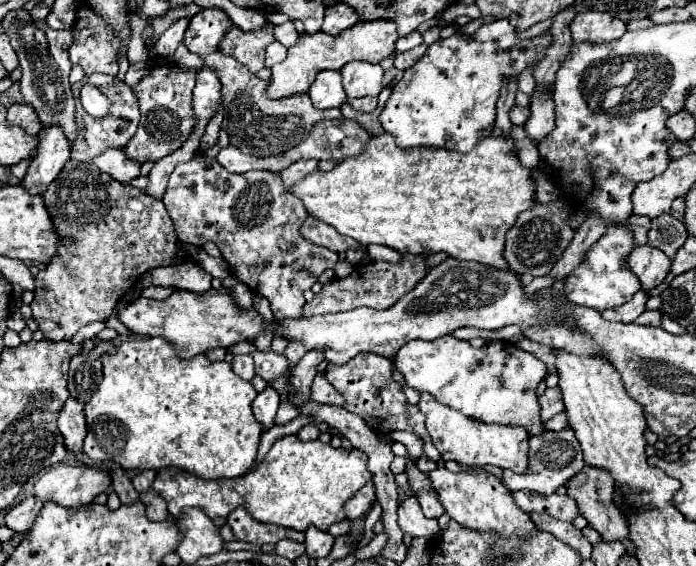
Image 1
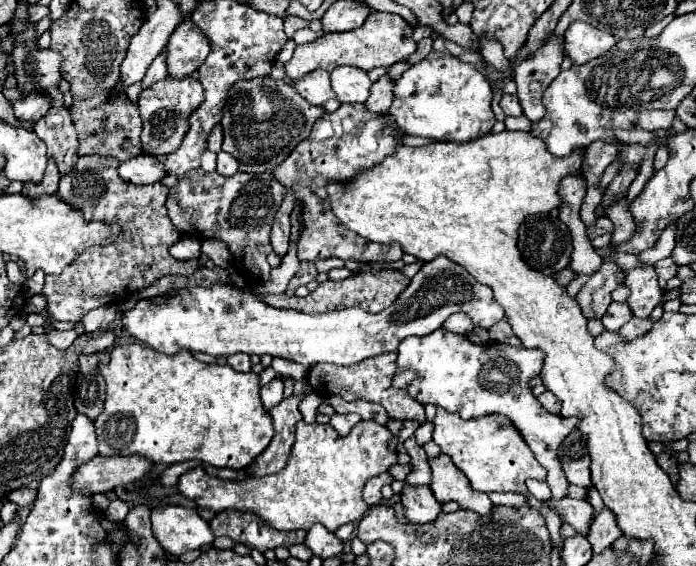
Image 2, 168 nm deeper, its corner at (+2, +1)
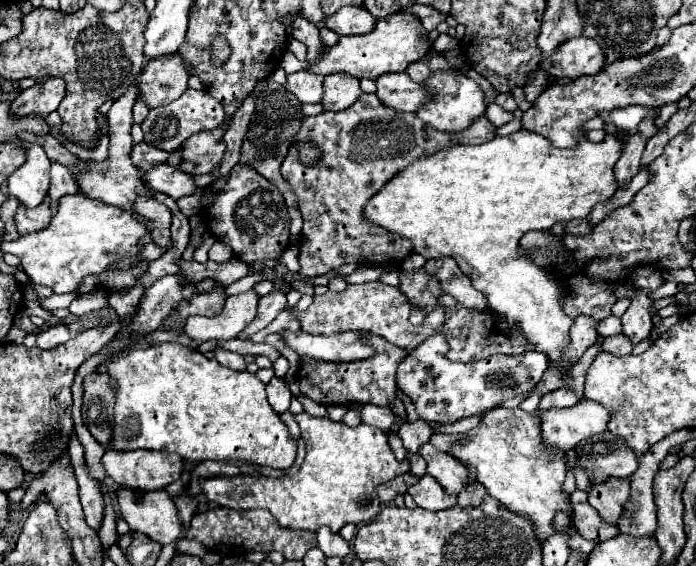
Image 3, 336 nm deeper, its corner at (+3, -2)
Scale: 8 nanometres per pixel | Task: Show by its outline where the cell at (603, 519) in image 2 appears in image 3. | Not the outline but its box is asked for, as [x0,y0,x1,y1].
[588,479,630,525]

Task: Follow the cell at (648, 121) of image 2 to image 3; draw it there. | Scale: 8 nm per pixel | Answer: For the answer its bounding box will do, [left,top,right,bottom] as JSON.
[600,105,658,135]

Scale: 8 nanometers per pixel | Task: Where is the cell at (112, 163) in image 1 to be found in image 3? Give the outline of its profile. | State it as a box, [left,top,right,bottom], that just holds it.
[142,163,194,199]

